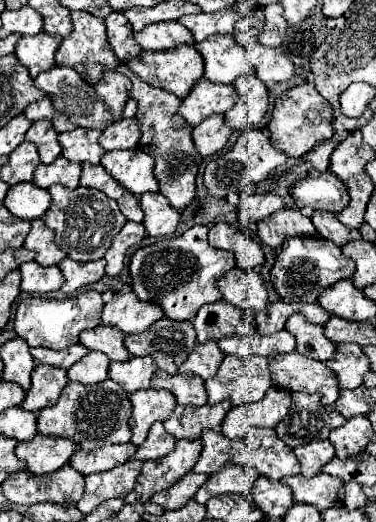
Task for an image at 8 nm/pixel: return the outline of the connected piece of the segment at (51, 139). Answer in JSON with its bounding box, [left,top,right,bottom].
[25,121,61,163]

